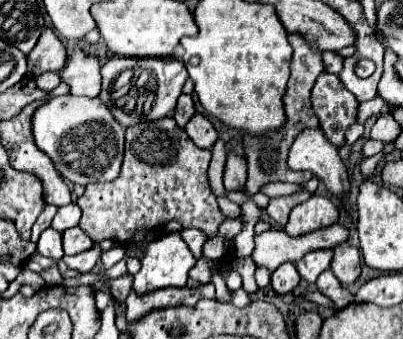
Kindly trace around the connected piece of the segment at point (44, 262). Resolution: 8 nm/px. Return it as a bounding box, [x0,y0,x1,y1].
[26,253,56,273]

